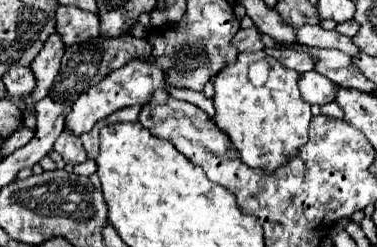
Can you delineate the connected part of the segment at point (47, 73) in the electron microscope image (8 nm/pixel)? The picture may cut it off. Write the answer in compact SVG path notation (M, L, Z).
M53 32L53 34L45 40L41 52L37 54L37 58L35 58L33 64L31 64L31 70L35 72L35 78L37 78L37 88L35 88L35 92L31 92L31 96L27 98L27 104L33 104L33 102L41 100L43 96L47 96L47 92L49 92L49 88L51 88L57 72L59 72L63 54L65 54L63 38L61 38L57 32Z

